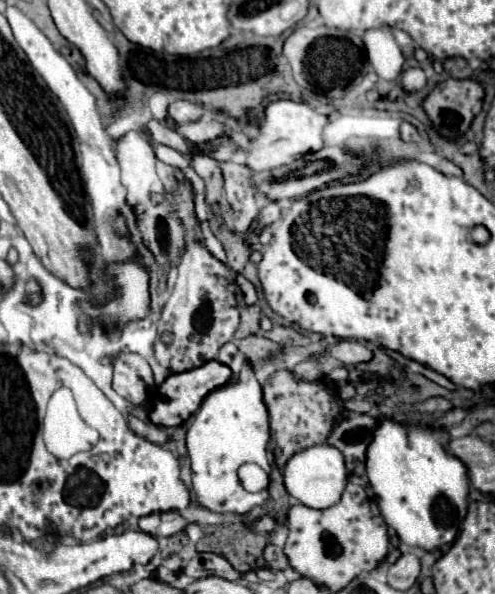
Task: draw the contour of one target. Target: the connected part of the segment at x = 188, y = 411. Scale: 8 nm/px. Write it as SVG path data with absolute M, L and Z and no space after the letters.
M209 361L197 369L191 369L191 371L185 371L185 373L177 373L177 375L169 375L165 379L165 383L157 389L157 395L155 395L155 407L153 411L149 413L149 419L155 423L155 425L161 425L161 427L177 427L181 425L183 421L187 421L195 409L201 405L201 401L211 393L215 391L217 387L223 387L229 383L229 379L233 377L233 371L219 363L219 361Z

